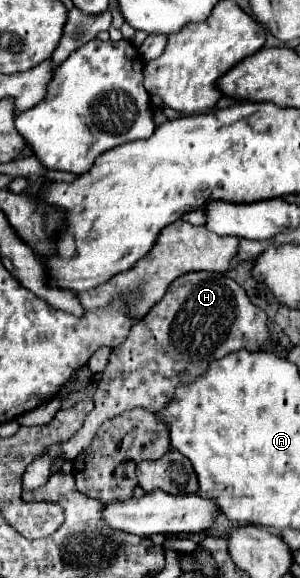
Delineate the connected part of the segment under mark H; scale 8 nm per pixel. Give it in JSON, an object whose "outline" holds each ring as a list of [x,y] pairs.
{"outline":[[[188,272],[176,278],[162,300],[132,326],[126,342],[112,350],[108,366],[94,390],[94,410],[88,414],[80,432],[66,446],[58,446],[58,450],[50,448],[48,454],[36,458],[22,476],[22,488],[36,490],[50,478],[54,454],[66,454],[66,460],[76,460],[92,444],[104,420],[132,408],[162,410],[174,400],[176,388],[198,380],[210,362],[238,350],[262,350],[268,338],[264,310],[256,308],[246,292],[226,274]]]}

